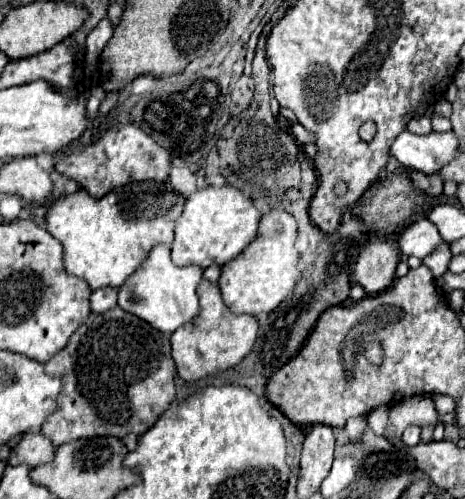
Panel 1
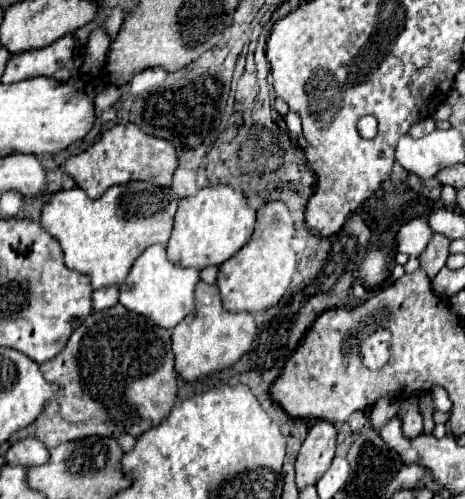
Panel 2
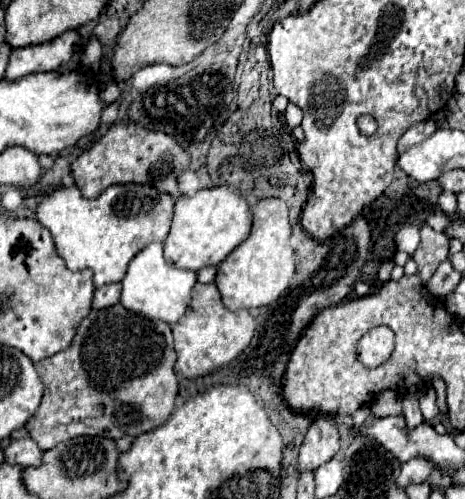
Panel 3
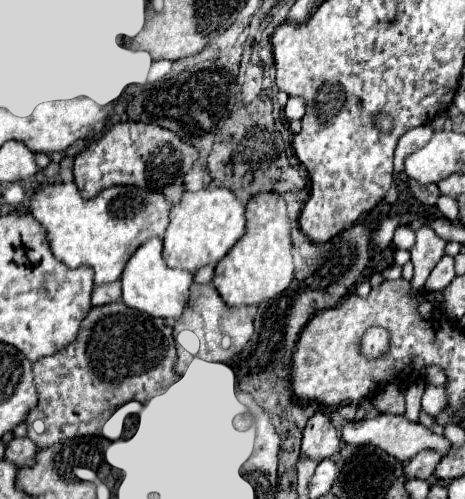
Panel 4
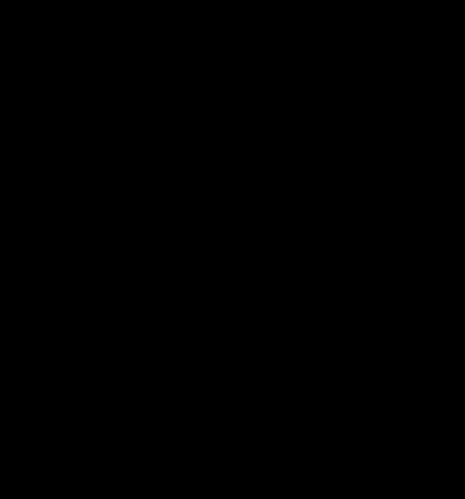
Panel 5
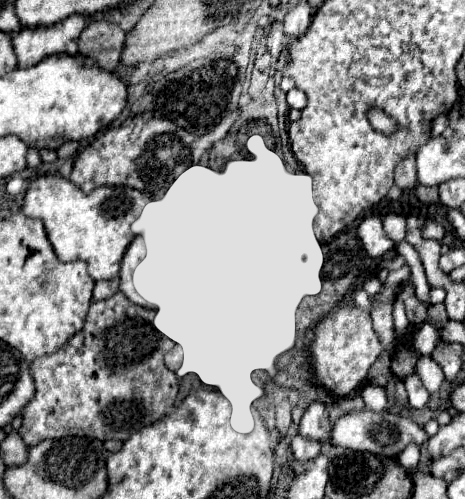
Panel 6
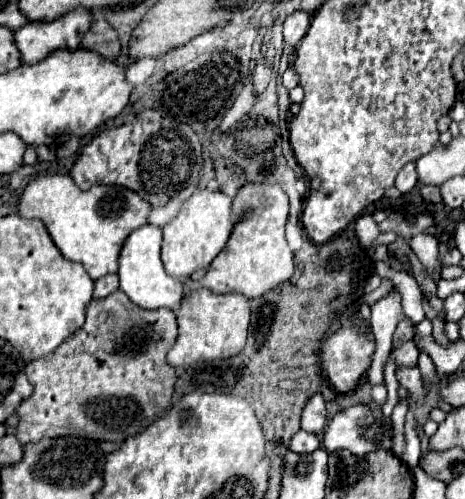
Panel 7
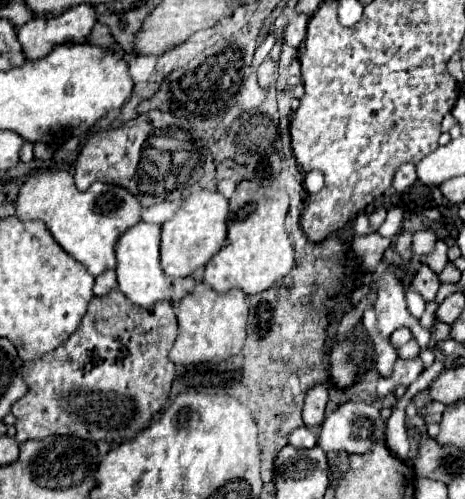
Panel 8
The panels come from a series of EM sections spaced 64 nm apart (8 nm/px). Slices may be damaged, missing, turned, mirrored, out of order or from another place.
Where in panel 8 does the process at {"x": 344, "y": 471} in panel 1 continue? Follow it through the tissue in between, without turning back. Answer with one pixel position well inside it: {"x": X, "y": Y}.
{"x": 302, "y": 476}

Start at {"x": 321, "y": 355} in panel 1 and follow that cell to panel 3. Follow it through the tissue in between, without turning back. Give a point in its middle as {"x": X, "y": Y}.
{"x": 323, "y": 375}

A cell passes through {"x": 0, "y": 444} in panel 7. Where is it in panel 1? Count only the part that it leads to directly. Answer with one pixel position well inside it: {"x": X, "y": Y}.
{"x": 36, "y": 449}

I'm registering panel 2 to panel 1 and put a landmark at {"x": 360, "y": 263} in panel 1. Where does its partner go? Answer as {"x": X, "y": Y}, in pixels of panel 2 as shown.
{"x": 360, "y": 263}

